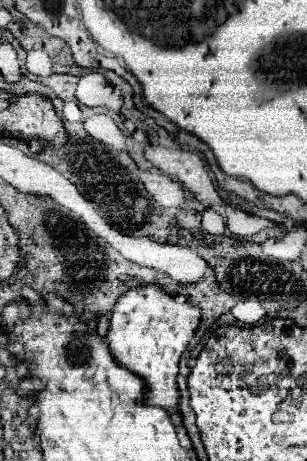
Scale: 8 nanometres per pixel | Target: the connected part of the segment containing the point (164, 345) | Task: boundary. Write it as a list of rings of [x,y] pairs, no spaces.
[[[144,286],[128,290],[116,302],[110,320],[106,340],[112,358],[144,380],[146,392],[142,402],[148,406],[160,406],[170,414],[180,414],[180,392],[176,382],[178,362],[200,324],[200,308],[186,300],[176,300],[158,286]]]

